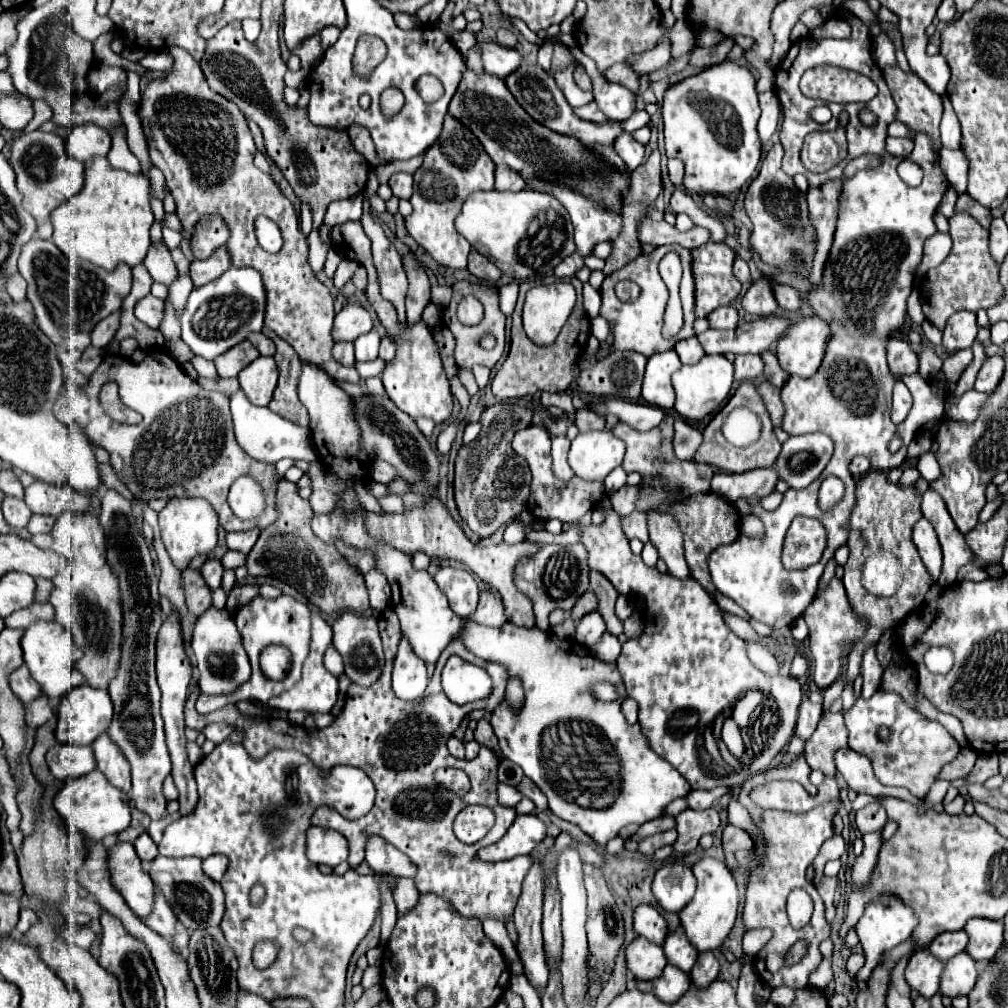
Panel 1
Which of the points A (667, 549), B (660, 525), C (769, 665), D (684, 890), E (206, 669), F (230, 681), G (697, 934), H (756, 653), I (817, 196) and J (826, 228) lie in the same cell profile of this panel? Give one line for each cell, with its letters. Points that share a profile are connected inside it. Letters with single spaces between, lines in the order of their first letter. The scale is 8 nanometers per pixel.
A B
C H
D
E F
G
I J

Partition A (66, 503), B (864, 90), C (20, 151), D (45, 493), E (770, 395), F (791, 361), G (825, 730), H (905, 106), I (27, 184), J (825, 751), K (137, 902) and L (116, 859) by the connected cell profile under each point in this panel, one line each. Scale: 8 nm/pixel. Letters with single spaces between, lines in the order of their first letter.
A D
B
C I
E
F
G J
H
K L

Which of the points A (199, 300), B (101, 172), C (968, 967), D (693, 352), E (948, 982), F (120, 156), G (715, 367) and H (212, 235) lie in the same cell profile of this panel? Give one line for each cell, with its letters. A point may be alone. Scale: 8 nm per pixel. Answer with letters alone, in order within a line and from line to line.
A
B
C E
D
F
G
H

